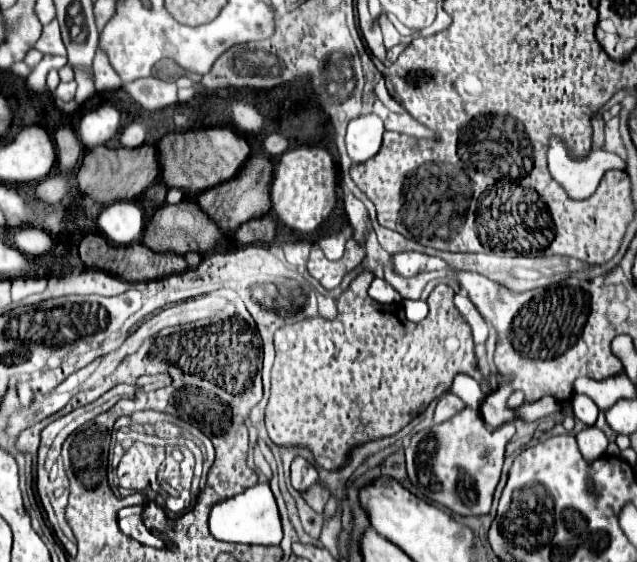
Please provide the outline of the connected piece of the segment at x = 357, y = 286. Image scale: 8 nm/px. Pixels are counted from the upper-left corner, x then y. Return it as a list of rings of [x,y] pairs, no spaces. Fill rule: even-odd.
[[[364,270],[361,272],[345,289],[341,296],[337,299],[337,309],[339,315],[333,321],[325,321],[323,317],[311,317],[293,325],[283,325],[279,327],[274,335],[274,346],[276,351],[276,358],[271,374],[271,397],[267,403],[267,425],[269,425],[269,437],[273,443],[277,445],[307,445],[311,447],[315,461],[327,469],[333,471],[337,467],[341,467],[345,463],[345,457],[349,453],[351,447],[371,441],[371,439],[379,439],[379,437],[387,437],[387,435],[395,435],[397,431],[401,431],[413,417],[417,417],[433,399],[441,397],[443,393],[447,393],[451,389],[453,377],[457,373],[467,373],[471,377],[475,377],[477,381],[481,379],[479,371],[477,371],[477,361],[475,361],[475,353],[473,353],[473,337],[471,337],[471,329],[465,323],[465,319],[461,317],[461,313],[457,311],[457,307],[453,305],[455,292],[451,287],[443,287],[437,285],[430,293],[427,303],[429,306],[429,313],[423,321],[419,323],[410,322],[405,317],[403,305],[379,305],[368,295],[368,288],[374,276],[371,272]]]

